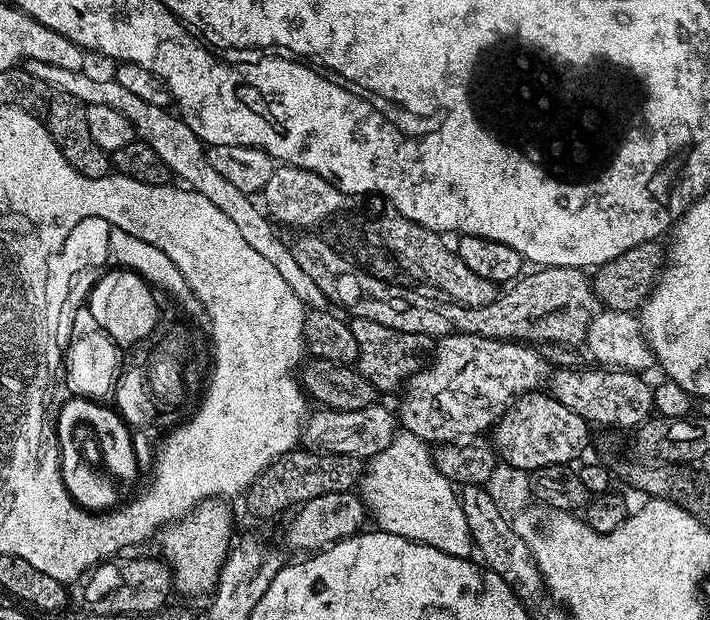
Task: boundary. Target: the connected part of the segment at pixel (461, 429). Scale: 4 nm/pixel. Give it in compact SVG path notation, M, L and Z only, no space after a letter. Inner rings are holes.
M455 330L449 332L448 335L446 335L446 336L439 337L439 339L437 339L435 341L435 344L436 344L436 349L434 349L432 352L432 361L430 361L429 364L426 365L425 368L421 370L421 372L414 373L413 376L409 378L409 380L407 377L407 379L405 379L402 384L402 389L404 388L404 397L402 397L400 400L400 416L399 416L399 412L398 412L398 424L399 424L399 427L401 424L401 426L404 427L406 431L413 432L413 434L416 435L417 438L420 440L436 440L435 442L456 442L456 441L459 441L461 438L475 437L475 436L472 436L475 434L475 432L480 432L483 430L484 427L486 427L485 429L487 429L489 427L488 411L490 411L491 408L497 408L497 410L503 409L505 406L511 404L512 401L516 399L516 397L523 396L525 392L530 392L530 391L539 389L541 387L542 376L541 376L541 380L540 380L540 366L542 366L542 359L541 359L541 353L539 351L537 351L536 348L534 348L534 349L526 348L526 347L530 347L530 346L525 346L523 343L520 343L520 342L513 342L511 340L495 340L494 338L480 337L478 334L458 332Z

